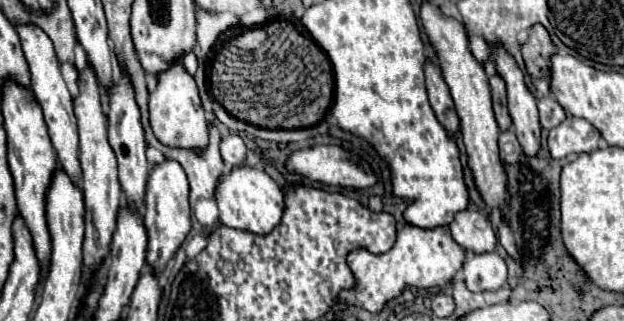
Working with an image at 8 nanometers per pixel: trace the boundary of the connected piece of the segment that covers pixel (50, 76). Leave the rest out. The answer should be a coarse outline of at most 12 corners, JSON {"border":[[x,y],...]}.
{"border":[[16,26],[62,170],[80,182],[78,128],[50,38]]}

